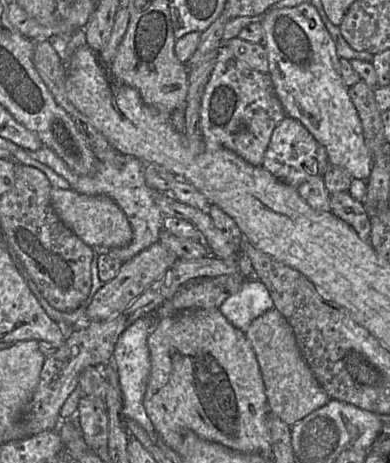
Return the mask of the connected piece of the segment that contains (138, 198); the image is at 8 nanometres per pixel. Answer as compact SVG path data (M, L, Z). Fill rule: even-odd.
M46 147L35 151L27 150L27 152L31 158L45 164L65 178L74 191L90 196L106 195L118 204L131 225L133 235L127 246L106 250L111 257L125 263L142 250L159 241L159 234L163 228L163 218L165 216L153 200L155 190L149 188L145 183L146 163L149 162L143 162L134 156L122 154L118 155L114 162L98 160L95 171L90 175L78 175L70 170L66 163L52 150Z

